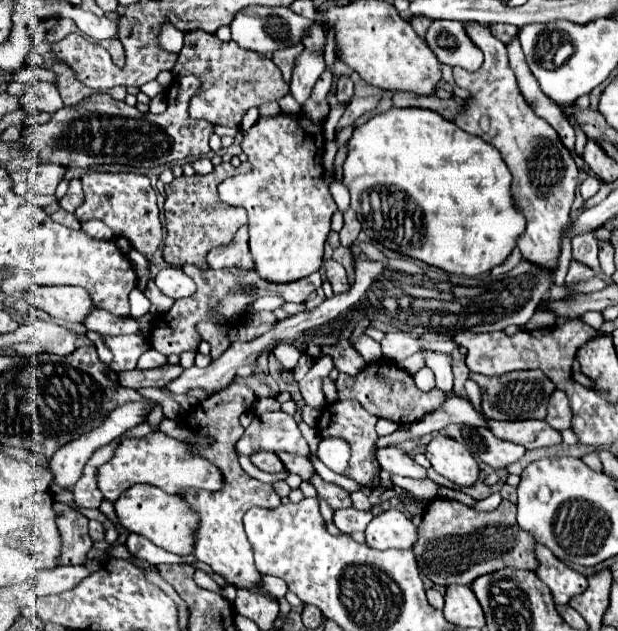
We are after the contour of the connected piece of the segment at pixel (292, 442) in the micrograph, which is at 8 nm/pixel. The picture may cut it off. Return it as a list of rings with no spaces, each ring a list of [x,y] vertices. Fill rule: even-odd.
[[[283,411],[265,413],[263,419],[255,417],[235,447],[247,457],[255,451],[287,451],[303,457],[309,455],[309,445],[303,439],[295,419]]]

